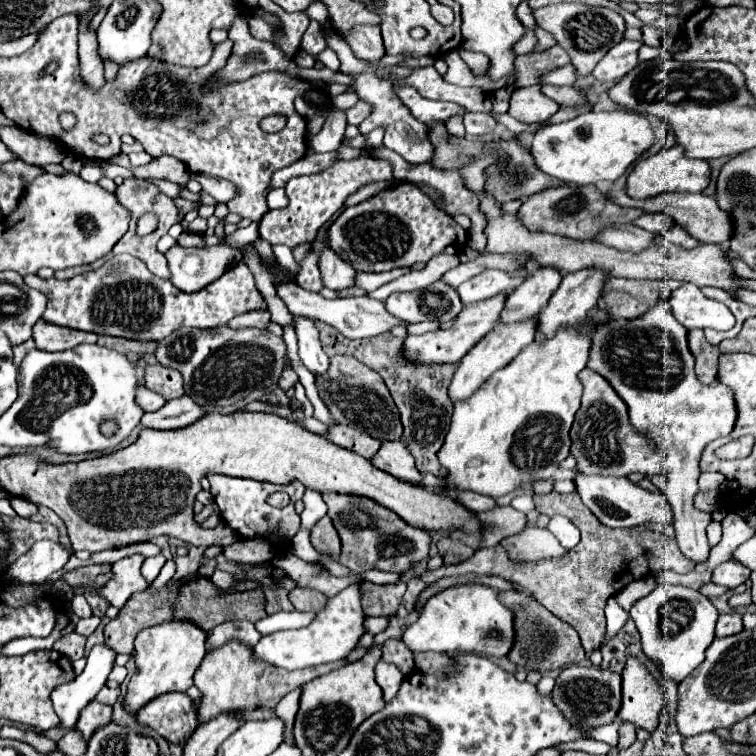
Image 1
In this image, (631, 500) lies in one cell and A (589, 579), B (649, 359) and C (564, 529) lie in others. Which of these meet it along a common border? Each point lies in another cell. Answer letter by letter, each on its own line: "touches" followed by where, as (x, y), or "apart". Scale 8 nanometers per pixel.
A: touches (599, 519)
B: touches (669, 506)
C: apart

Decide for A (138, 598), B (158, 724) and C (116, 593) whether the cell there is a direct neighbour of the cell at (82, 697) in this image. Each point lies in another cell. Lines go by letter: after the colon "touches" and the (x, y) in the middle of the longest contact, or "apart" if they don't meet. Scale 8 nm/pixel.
A: touches (110, 647)
B: apart
C: apart

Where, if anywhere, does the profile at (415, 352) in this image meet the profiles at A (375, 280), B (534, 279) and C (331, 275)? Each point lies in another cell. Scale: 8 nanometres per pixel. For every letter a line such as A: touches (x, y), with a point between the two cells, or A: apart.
A: apart
B: touches (503, 307)
C: apart

